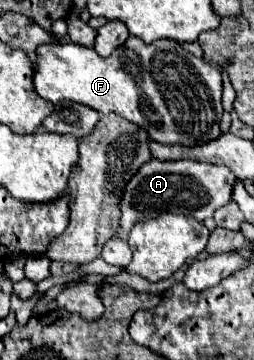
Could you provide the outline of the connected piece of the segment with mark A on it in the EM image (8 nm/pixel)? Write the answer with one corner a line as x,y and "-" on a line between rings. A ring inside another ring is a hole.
150,159
138,173
126,183
126,189
120,197
120,219
118,219
118,233
116,237
126,237
128,231
138,221
148,221
160,217
162,213
178,213
190,215
198,221
212,217
212,213
226,205
232,195
232,185
236,177
230,173
228,167
200,163
200,161
158,161

